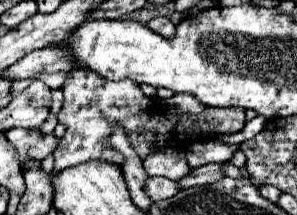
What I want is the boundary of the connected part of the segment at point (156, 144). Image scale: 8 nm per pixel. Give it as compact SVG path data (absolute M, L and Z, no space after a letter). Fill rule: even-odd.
M71 70L69 80L63 86L63 108L57 114L59 124L63 124L65 136L59 140L57 148L53 150L55 166L53 170L63 170L67 166L75 166L89 160L105 160L113 164L121 164L123 156L107 146L107 136L111 132L111 124L119 122L135 148L135 152L145 158L147 154L161 150L165 146L187 144L193 140L205 140L215 134L233 134L239 132L245 124L245 110L243 108L207 108L207 104L199 104L199 100L187 94L175 94L169 100L161 98L145 98L139 84L131 80L103 80L95 76L91 70ZM157 136L173 136L173 142Z

